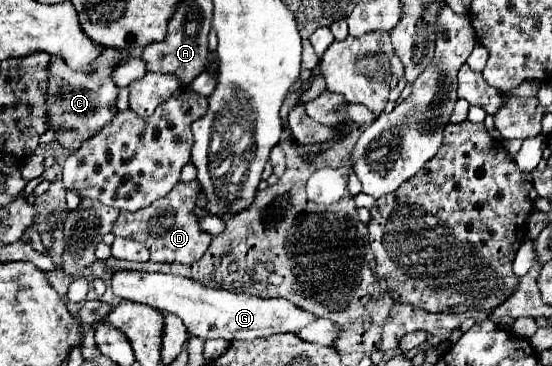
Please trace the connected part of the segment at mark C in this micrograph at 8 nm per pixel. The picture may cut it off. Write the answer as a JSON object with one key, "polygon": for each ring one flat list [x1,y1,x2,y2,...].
{"polygon":[[104,49,98,61,94,63,92,73,84,71,72,71,66,67,62,59,50,61,50,81,56,85,56,93,48,95,48,127,58,133,60,145,66,149,76,151,86,139,94,137,106,123,110,123,116,115,116,97,118,87,112,81,112,69,114,63,124,55,124,49]]}

